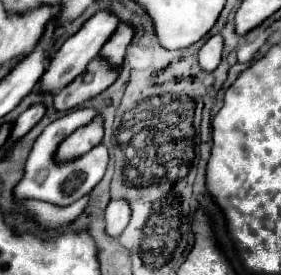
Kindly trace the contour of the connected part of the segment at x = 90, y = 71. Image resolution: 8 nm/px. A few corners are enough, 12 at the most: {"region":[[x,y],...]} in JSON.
{"region":[[97,55],[79,79],[57,91],[59,111],[99,95],[119,77],[119,67]]}

